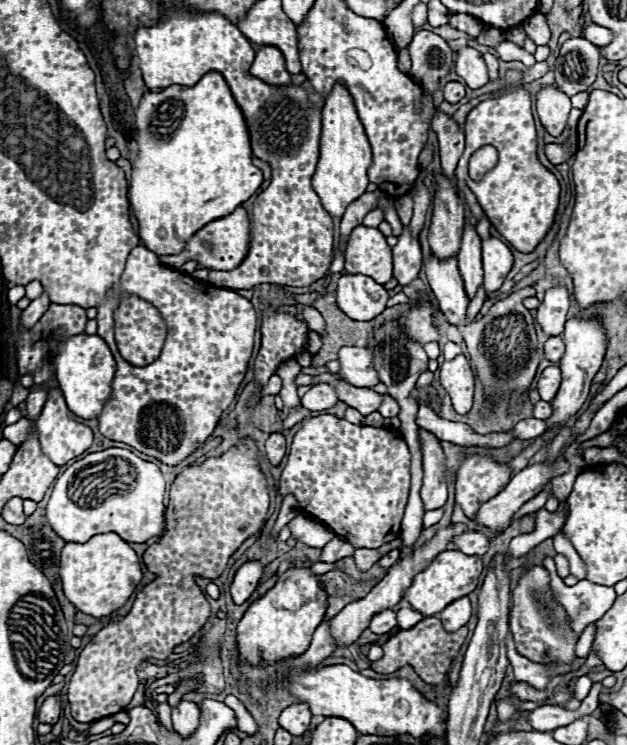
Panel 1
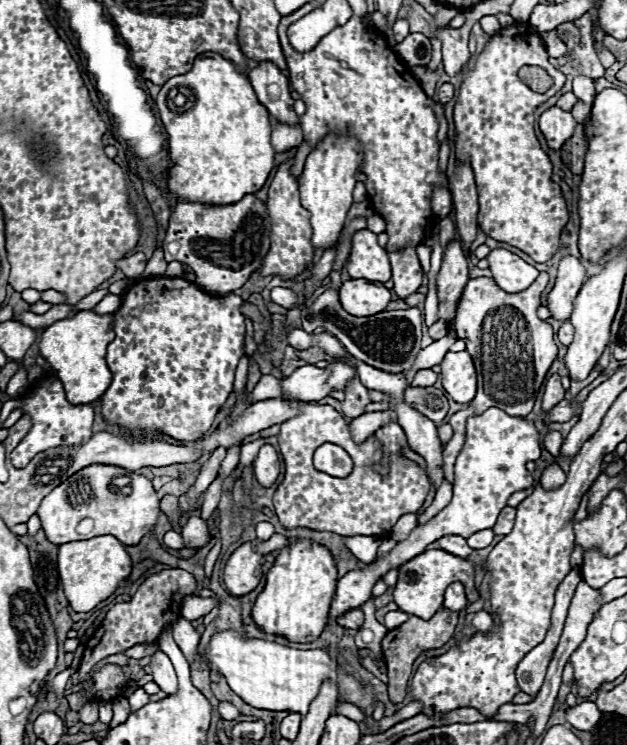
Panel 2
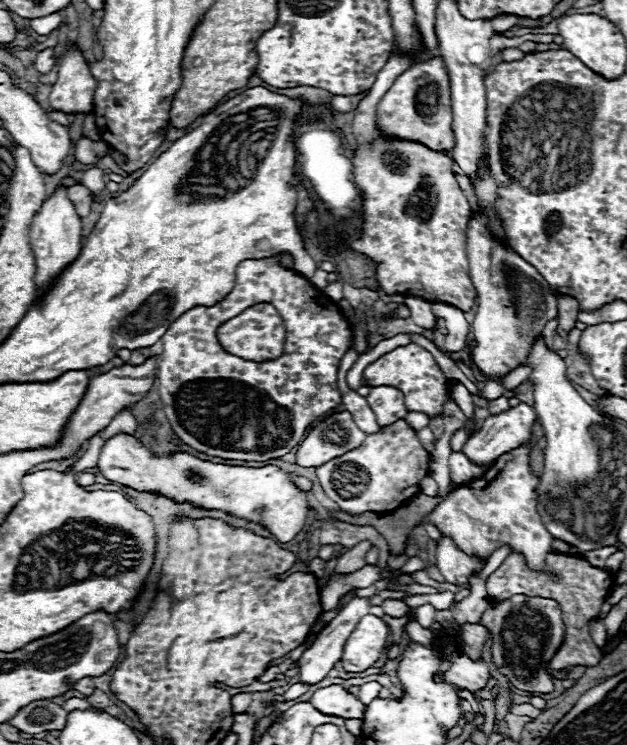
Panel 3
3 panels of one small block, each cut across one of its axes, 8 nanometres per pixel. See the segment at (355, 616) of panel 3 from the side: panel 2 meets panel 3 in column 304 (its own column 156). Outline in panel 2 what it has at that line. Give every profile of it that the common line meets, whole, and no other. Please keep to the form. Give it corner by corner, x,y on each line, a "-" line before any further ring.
154,652
150,656
150,664
152,668
152,676
154,676
154,682
160,686
160,690
164,690
166,694
174,694
176,688
178,688
178,680
176,680
176,672
168,660
168,656
164,652

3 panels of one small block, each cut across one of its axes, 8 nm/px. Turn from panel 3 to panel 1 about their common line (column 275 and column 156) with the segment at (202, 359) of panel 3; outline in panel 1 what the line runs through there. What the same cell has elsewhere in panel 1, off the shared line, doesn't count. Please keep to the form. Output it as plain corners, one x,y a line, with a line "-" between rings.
136,246
130,252
126,270
120,278
120,288
126,292
144,296
144,300
152,302
160,310
162,318
166,320
168,336
166,336
166,342
158,360
154,360
148,366
132,366
118,354
116,344
114,344
114,316
112,314
114,314
118,298
114,298
114,292
110,292
104,304
98,306
98,316
96,316
98,336
106,340
118,364
116,376
112,380
112,400
106,404
104,412
98,416
100,432
108,440
130,444
136,450
158,458
162,464
176,466
184,458
188,458
196,448
200,448
208,436
212,436
220,420
220,414
234,400
236,390
240,388
240,382
244,380
244,374
248,370
258,316
250,300
242,298
240,294
232,290
214,288
210,282
196,280
192,276
186,276
184,272
166,268
154,252
142,246

